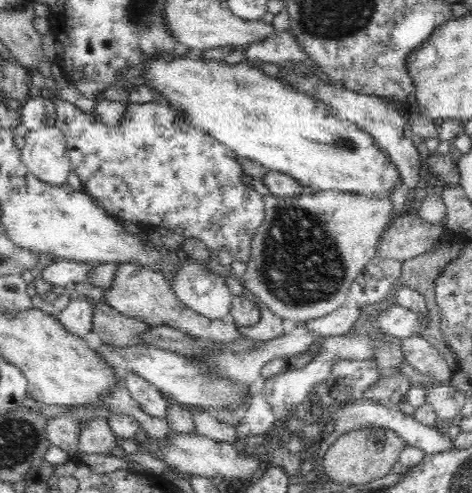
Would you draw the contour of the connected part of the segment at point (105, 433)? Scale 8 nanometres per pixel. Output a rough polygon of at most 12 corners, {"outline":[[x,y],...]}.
{"outline":[[106,417],[81,424],[78,453],[108,455],[117,446]]}

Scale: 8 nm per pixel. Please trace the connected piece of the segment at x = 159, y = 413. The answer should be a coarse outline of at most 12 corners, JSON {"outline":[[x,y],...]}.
{"outline":[[136,373],[124,384],[144,412],[164,417],[168,398]]}

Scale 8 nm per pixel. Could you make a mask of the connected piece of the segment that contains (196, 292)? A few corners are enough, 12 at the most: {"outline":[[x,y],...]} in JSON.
{"outline":[[187,258],[171,282],[176,297],[212,320],[233,295],[204,262]]}

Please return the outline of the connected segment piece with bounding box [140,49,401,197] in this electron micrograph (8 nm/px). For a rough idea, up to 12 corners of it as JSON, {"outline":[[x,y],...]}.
{"outline":[[181,49],[142,84],[178,122],[316,190],[391,194],[372,135],[280,79]]}

